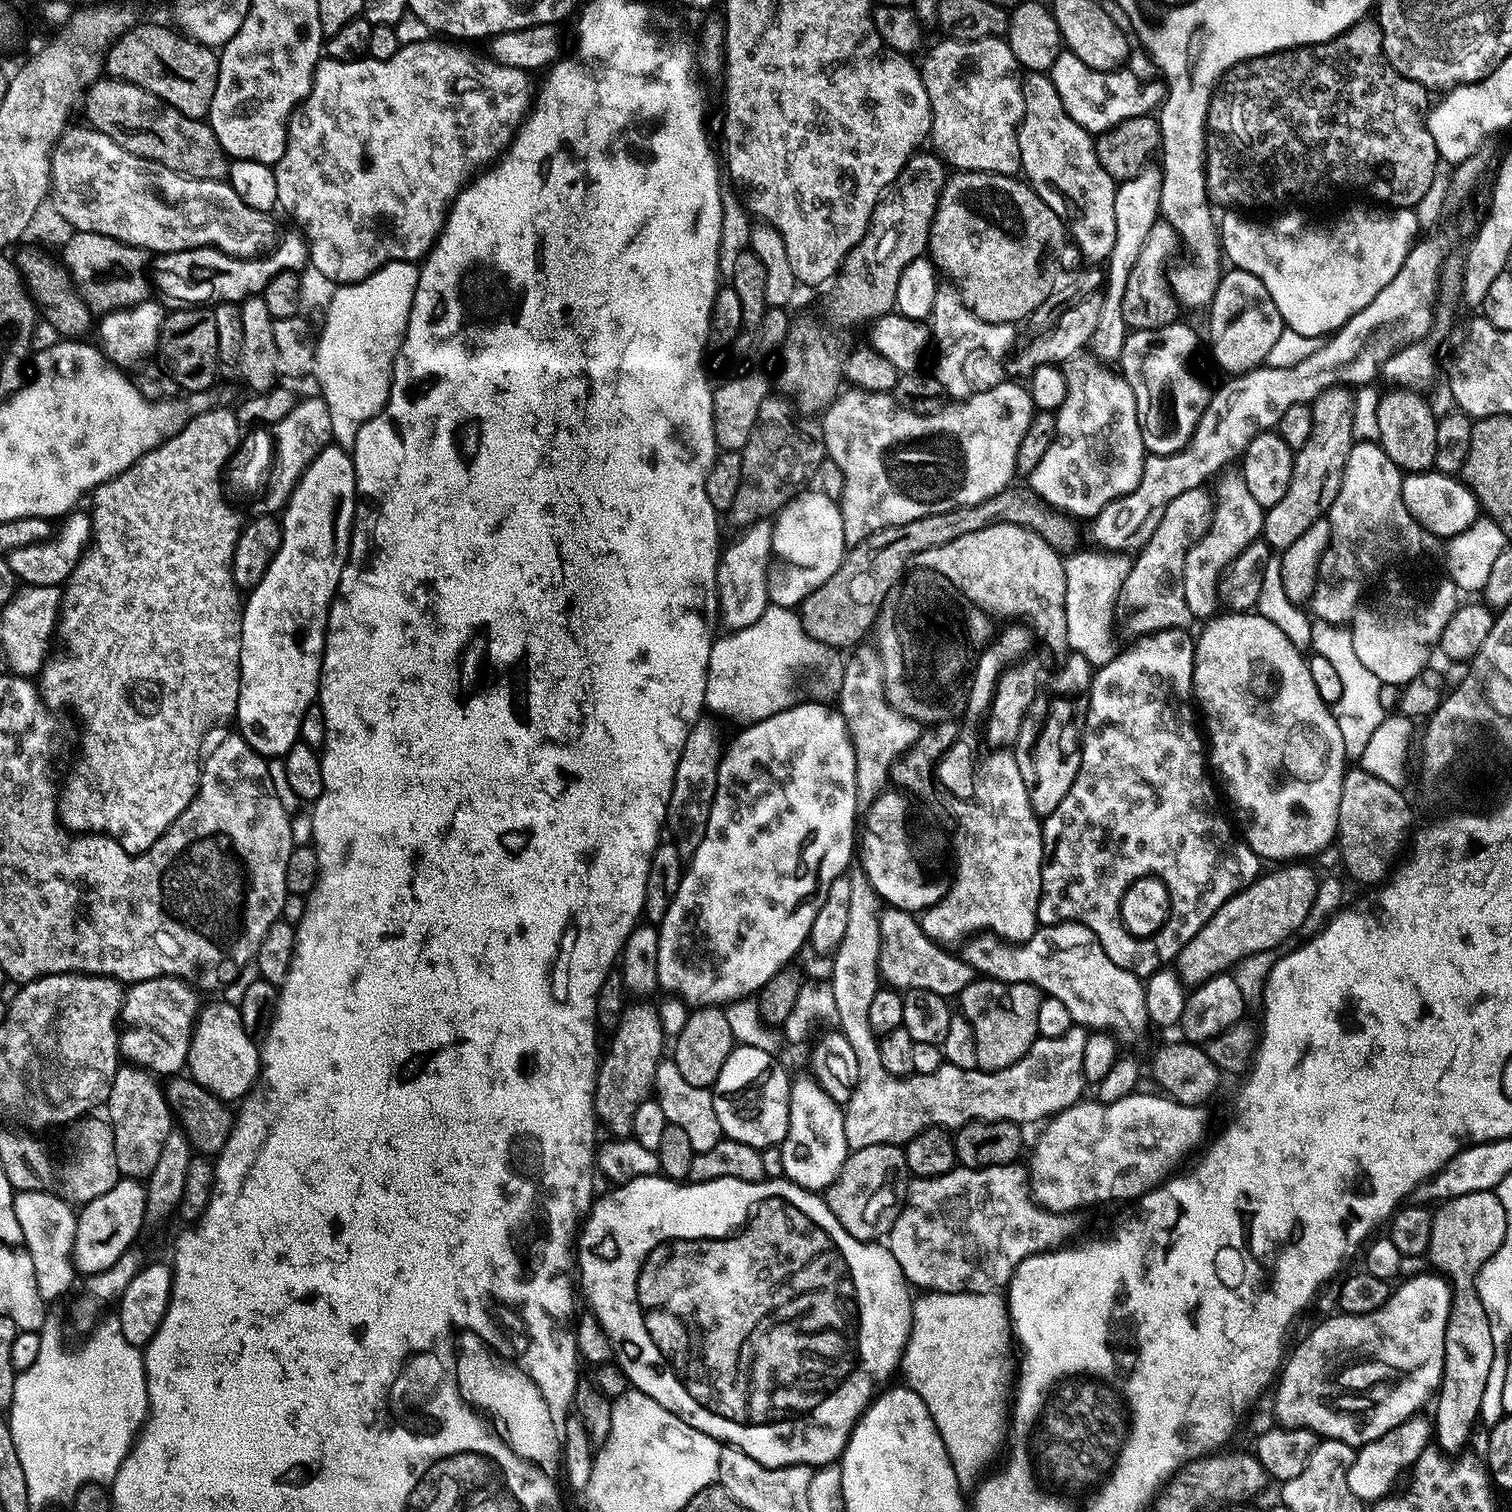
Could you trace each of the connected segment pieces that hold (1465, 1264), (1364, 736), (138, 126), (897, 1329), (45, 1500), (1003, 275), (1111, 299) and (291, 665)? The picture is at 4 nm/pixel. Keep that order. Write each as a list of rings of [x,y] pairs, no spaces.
[[[1495,1191],[1460,1195],[1439,1208],[1433,1215],[1427,1255],[1432,1266],[1447,1277],[1452,1286],[1452,1306],[1447,1322],[1443,1377],[1434,1400],[1432,1434],[1439,1444],[1437,1447],[1454,1456],[1467,1447],[1471,1430],[1477,1425],[1480,1401],[1492,1364],[1490,1324],[1477,1294],[1476,1276],[1504,1240],[1506,1212]]]
[[[1323,622],[1313,623],[1311,651],[1315,655],[1327,658],[1334,665],[1334,670],[1342,681],[1342,698],[1338,698],[1338,702],[1331,705],[1331,710],[1338,722],[1338,730],[1342,730],[1345,757],[1355,757],[1364,751],[1366,742],[1386,715],[1384,704],[1380,701],[1380,691],[1382,691],[1380,680],[1374,678],[1374,674],[1366,670],[1366,666],[1362,666],[1357,652],[1354,651],[1352,633],[1347,627]]]
[[[101,78],[93,81],[82,96],[84,116],[96,131],[106,134],[130,154],[158,162],[170,170],[195,180],[224,180],[229,159],[212,128],[204,120],[182,114],[174,106],[159,100],[153,92],[125,80]]]
[[[657,1174],[634,1178],[626,1184],[613,1187],[611,1189],[613,1192],[606,1193],[601,1200],[599,1197],[588,1208],[586,1215],[583,1217],[582,1227],[578,1232],[578,1247],[574,1252],[574,1260],[578,1265],[578,1284],[579,1287],[580,1284],[584,1287],[584,1296],[588,1299],[589,1304],[587,1307],[596,1316],[602,1330],[608,1335],[612,1344],[615,1363],[619,1364],[620,1369],[624,1372],[624,1377],[628,1379],[629,1385],[635,1391],[654,1398],[654,1402],[658,1402],[658,1406],[666,1406],[666,1410],[670,1410],[674,1415],[680,1416],[682,1422],[694,1426],[694,1430],[702,1430],[702,1434],[710,1434],[710,1438],[719,1440],[725,1445],[742,1449],[746,1454],[750,1454],[750,1458],[762,1462],[762,1466],[785,1468],[787,1464],[810,1464],[813,1466],[834,1464],[843,1456],[844,1447],[848,1445],[852,1428],[856,1425],[856,1421],[859,1420],[861,1412],[872,1403],[874,1393],[877,1391],[876,1384],[881,1383],[880,1385],[883,1385],[885,1382],[888,1382],[883,1382],[883,1380],[890,1379],[892,1371],[895,1373],[900,1367],[900,1355],[904,1352],[908,1334],[912,1329],[912,1301],[914,1296],[913,1293],[908,1293],[910,1285],[904,1279],[894,1254],[883,1243],[859,1240],[850,1234],[846,1234],[842,1222],[838,1222],[838,1218],[834,1218],[834,1214],[830,1214],[830,1206],[825,1202],[823,1195],[810,1192],[802,1186],[793,1184],[787,1178],[779,1179],[771,1180],[771,1178],[765,1178],[760,1183],[755,1184],[754,1182],[742,1182],[738,1178],[718,1178],[717,1180],[697,1184],[695,1182],[677,1182],[669,1180],[663,1174]]]
[[[112,1314],[105,1324],[104,1321],[97,1323],[87,1338],[88,1344],[69,1355],[60,1346],[59,1330],[45,1327],[40,1332],[40,1349],[34,1366],[16,1373],[6,1419],[18,1452],[18,1462],[22,1464],[22,1474],[26,1474],[28,1501],[36,1510],[47,1504],[67,1505],[85,1484],[104,1486],[112,1481],[148,1419],[144,1358],[139,1347],[130,1345],[123,1338],[118,1316]]]
[[[956,170],[949,175],[948,181],[944,183],[944,189],[940,195],[940,201],[936,207],[934,222],[930,230],[928,252],[937,269],[941,273],[946,272],[949,275],[947,277],[960,292],[960,297],[964,300],[964,305],[974,314],[978,314],[978,318],[982,318],[988,322],[1016,324],[1017,322],[1021,322],[1020,320],[1027,321],[1036,308],[1042,306],[1042,302],[1044,301],[1044,280],[1040,280],[1040,252],[1044,252],[1044,248],[1048,248],[1048,244],[1052,244],[1052,240],[1060,240],[1060,229],[1065,226],[1063,219],[1048,205],[1047,200],[1038,198],[1035,190],[1028,187],[1023,179],[1016,176],[994,174],[993,172],[961,172]]]
[[[1150,166],[1133,179],[1123,180],[1117,185],[1114,198],[1114,248],[1106,261],[1105,287],[1102,294],[1104,298],[1101,297],[1097,325],[1094,326],[1087,347],[1089,355],[1103,364],[1115,363],[1121,356],[1128,333],[1128,327],[1122,318],[1122,298],[1125,296],[1130,270],[1137,262],[1147,234],[1159,217],[1162,176],[1163,171],[1159,167]]]
[[[332,442],[321,449],[317,456],[308,464],[299,480],[290,493],[288,502],[282,509],[282,523],[280,524],[280,545],[270,562],[262,579],[255,588],[247,593],[242,604],[240,621],[242,622],[242,634],[240,635],[240,689],[238,690],[238,706],[234,724],[237,724],[239,735],[243,736],[248,745],[254,751],[265,758],[282,758],[301,739],[300,727],[302,726],[307,708],[315,705],[320,690],[320,667],[324,661],[324,632],[328,629],[328,611],[332,608],[332,599],[337,594],[342,578],[344,563],[348,560],[348,541],[351,540],[354,531],[354,517],[358,511],[358,493],[356,490],[356,471],[352,465],[349,449],[341,448],[339,444]]]

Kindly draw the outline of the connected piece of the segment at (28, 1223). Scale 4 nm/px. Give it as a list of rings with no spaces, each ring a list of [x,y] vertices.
[[[47,1190],[18,1192],[14,1195],[14,1214],[18,1214],[18,1226],[22,1226],[23,1247],[28,1249],[30,1262],[34,1262],[38,1294],[42,1294],[45,1302],[66,1295],[72,1279],[78,1276],[72,1263],[77,1217],[73,1205],[59,1194],[51,1196]]]

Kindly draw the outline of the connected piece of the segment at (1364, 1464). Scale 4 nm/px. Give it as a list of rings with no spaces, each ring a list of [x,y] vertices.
[[[1413,1418],[1407,1424],[1400,1424],[1394,1430],[1382,1434],[1382,1438],[1359,1445],[1354,1462],[1347,1472],[1347,1482],[1351,1493],[1365,1502],[1384,1499],[1393,1491],[1396,1479],[1407,1473],[1417,1458],[1430,1444],[1430,1424],[1426,1419]]]

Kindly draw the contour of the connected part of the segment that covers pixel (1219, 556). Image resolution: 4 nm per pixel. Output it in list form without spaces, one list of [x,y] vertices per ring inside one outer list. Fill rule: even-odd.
[[[1230,471],[1219,473],[1215,481],[1217,484],[1211,523],[1205,529],[1204,535],[1190,546],[1184,562],[1184,597],[1194,618],[1208,618],[1217,611],[1216,583],[1220,580],[1220,572],[1234,558],[1238,558],[1238,554],[1242,554],[1242,550],[1246,550],[1250,542],[1261,539],[1264,531],[1265,509],[1258,502],[1254,502],[1243,475],[1239,471]]]

